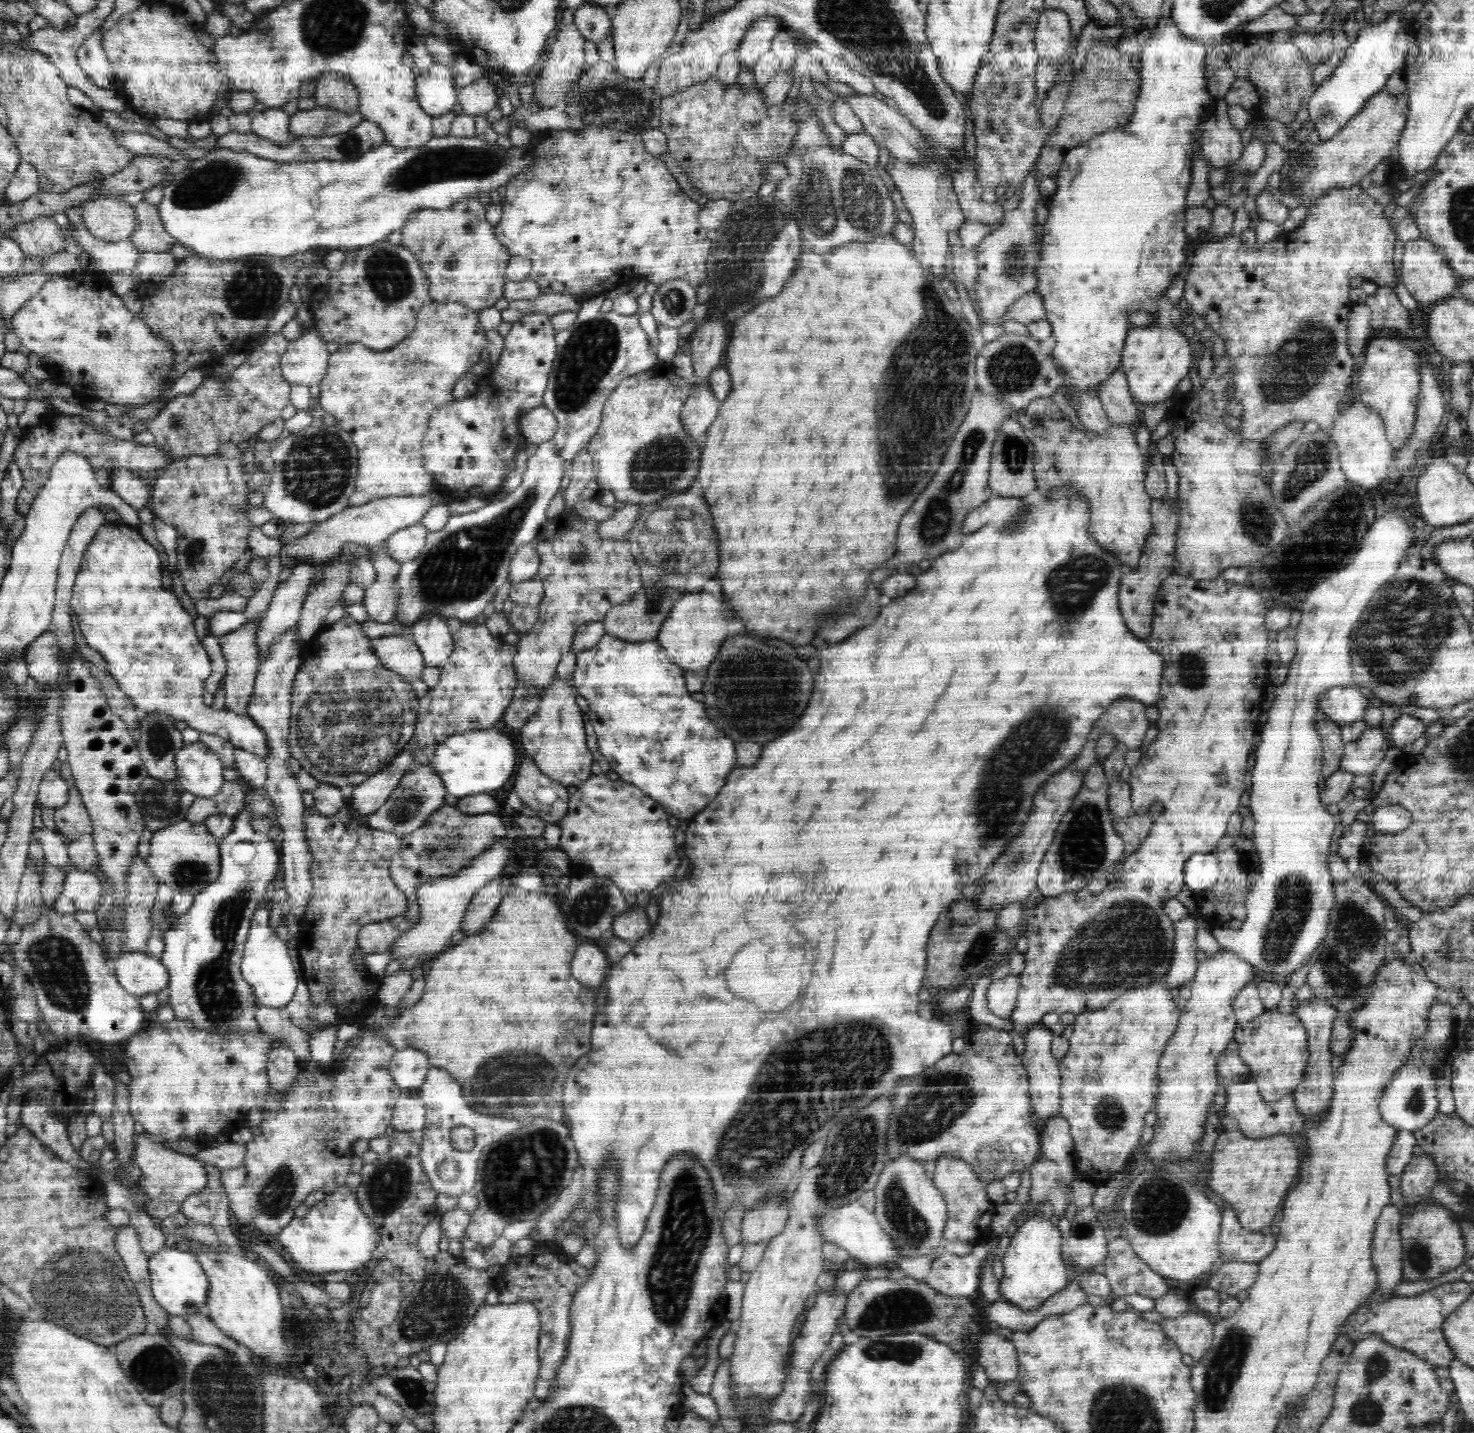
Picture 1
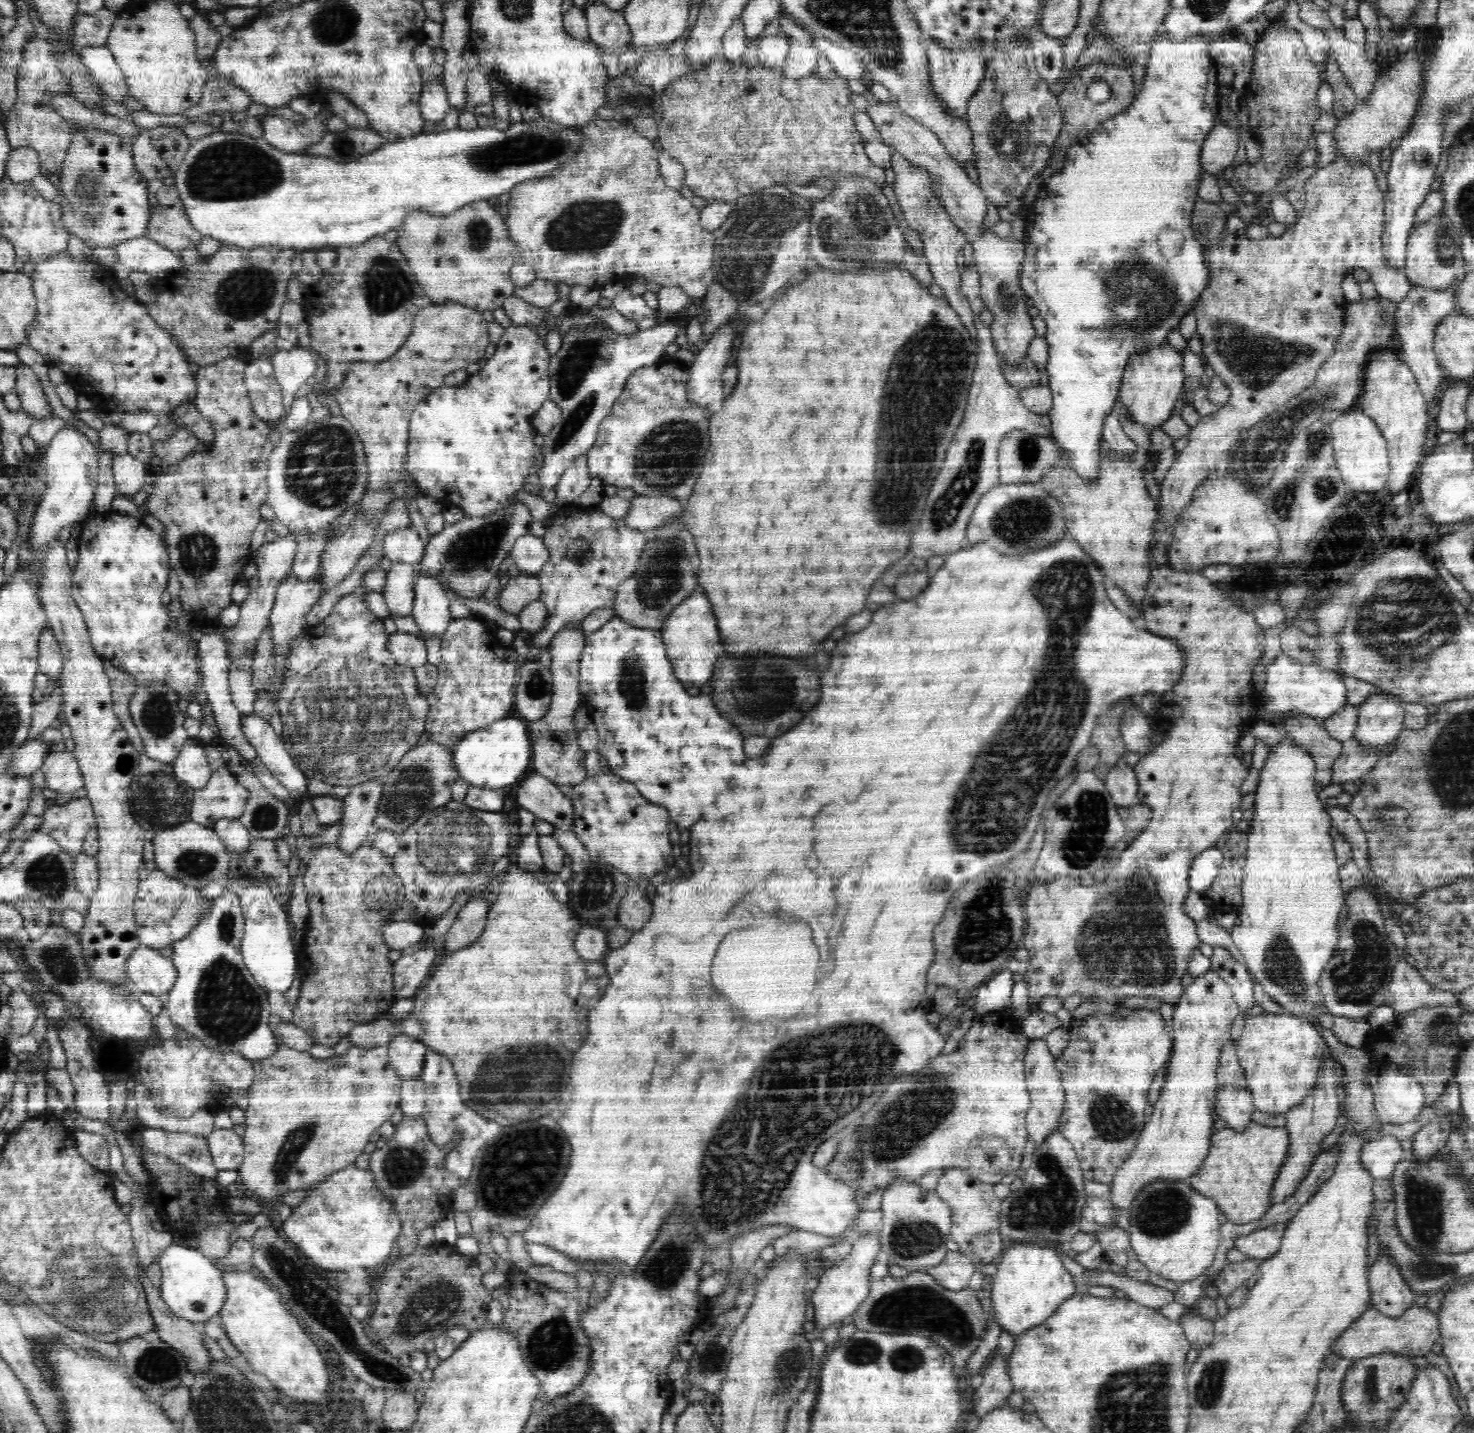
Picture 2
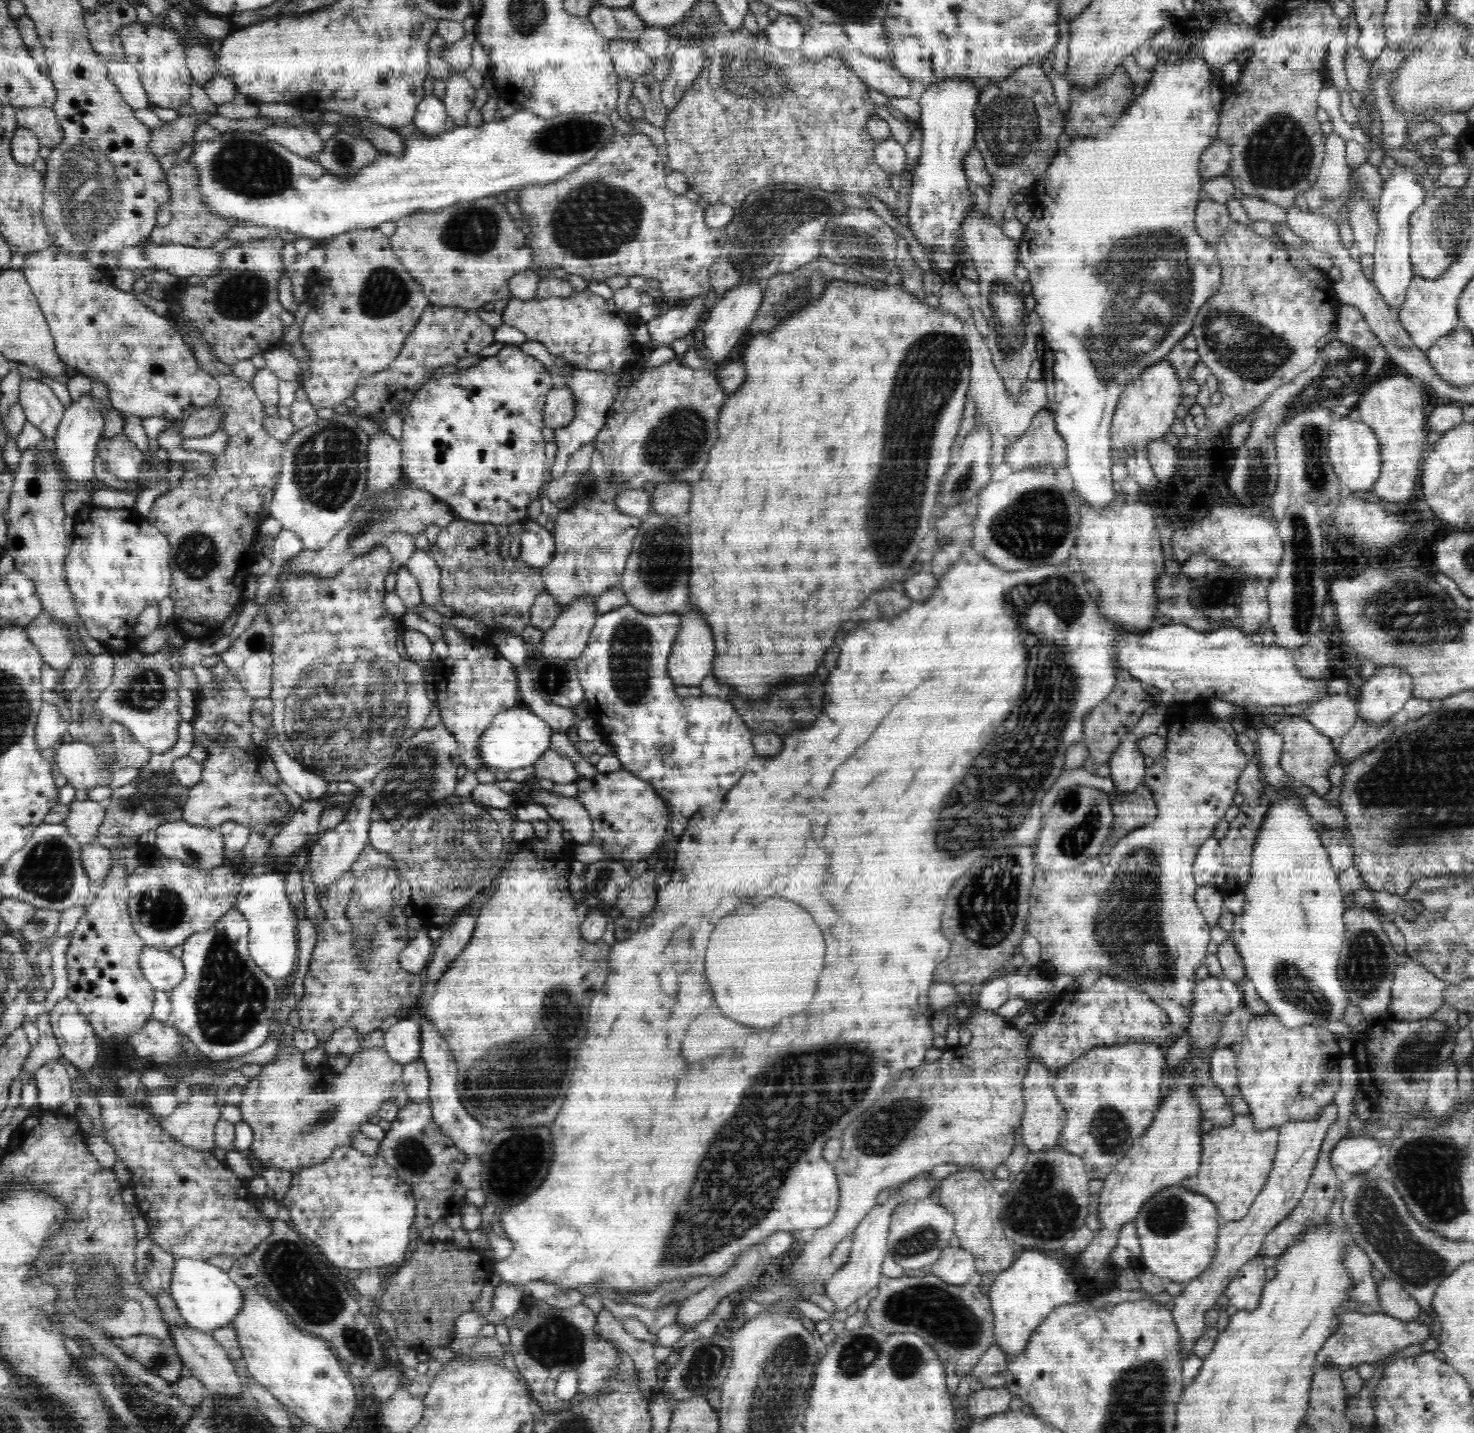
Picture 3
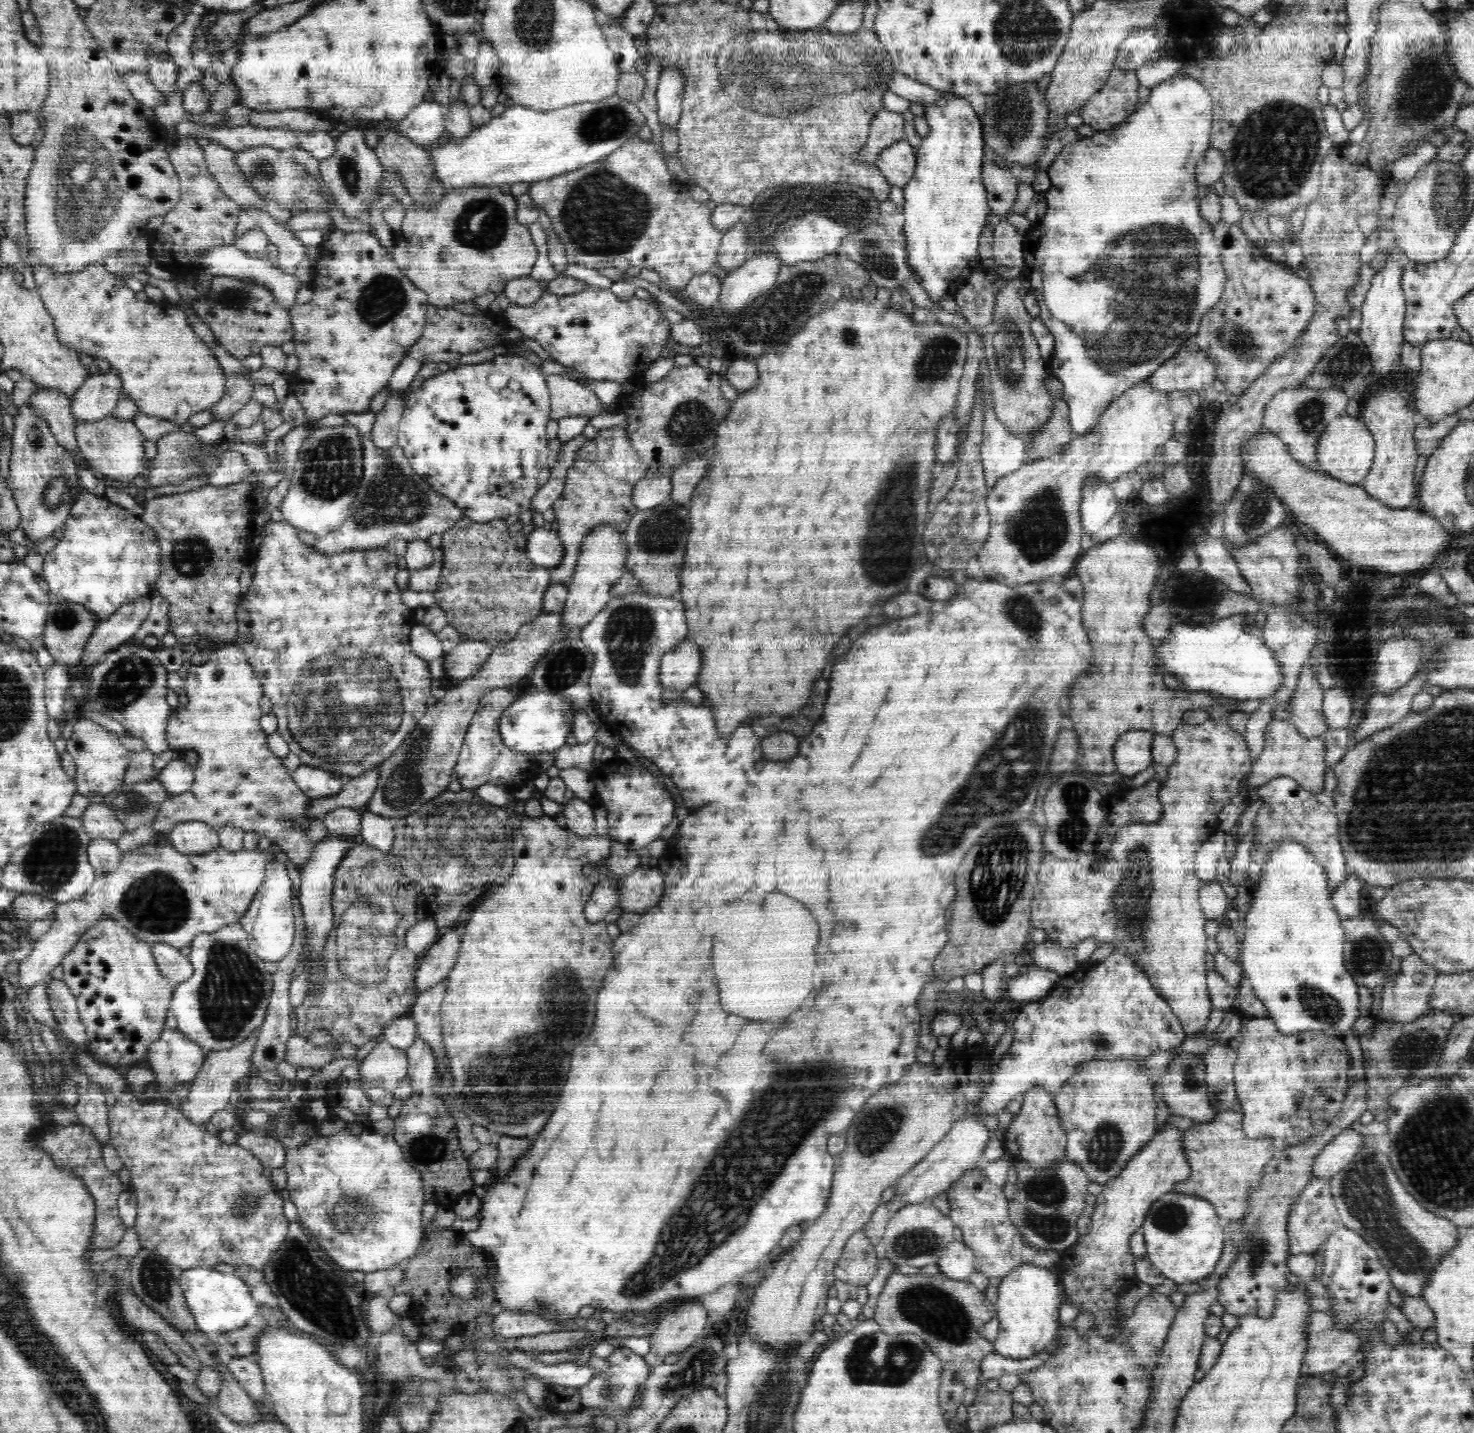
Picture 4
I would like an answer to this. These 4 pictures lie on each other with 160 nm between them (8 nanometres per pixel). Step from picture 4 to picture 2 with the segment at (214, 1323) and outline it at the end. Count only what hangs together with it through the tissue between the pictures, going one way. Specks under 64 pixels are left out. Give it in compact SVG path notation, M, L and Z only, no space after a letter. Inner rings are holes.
M171 1243L162 1251L158 1261L162 1271L159 1295L176 1316L193 1323L217 1319L227 1299L227 1285L224 1284L221 1270L200 1249Z

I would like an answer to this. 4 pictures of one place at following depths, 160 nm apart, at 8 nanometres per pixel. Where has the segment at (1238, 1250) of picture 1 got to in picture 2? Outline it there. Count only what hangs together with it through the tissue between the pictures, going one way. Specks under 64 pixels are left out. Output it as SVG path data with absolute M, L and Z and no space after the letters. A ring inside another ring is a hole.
M1286 1221L1278 1222L1278 1224L1268 1226L1268 1228L1238 1236L1235 1238L1233 1246L1236 1246L1236 1250L1248 1254L1249 1258L1270 1258L1281 1247L1281 1240L1286 1227Z

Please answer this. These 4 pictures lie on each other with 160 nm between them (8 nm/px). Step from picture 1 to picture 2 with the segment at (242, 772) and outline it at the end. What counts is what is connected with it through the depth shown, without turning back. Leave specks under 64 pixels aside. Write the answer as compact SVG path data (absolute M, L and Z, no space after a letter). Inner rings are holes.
M203 634L202 638L197 640L199 658L199 672L202 675L203 690L207 693L209 706L220 729L220 735L224 741L233 744L232 748L237 750L249 763L257 757L256 749L249 744L242 729L240 729L240 720L243 715L233 703L229 689L229 659L227 658L226 645L220 635Z

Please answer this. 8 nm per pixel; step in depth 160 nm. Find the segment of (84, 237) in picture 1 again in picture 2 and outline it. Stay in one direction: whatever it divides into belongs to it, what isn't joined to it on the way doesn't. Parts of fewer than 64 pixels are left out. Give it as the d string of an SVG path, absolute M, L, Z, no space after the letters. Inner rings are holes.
M147 237L126 240L114 250L118 263L132 268L133 271L147 272L154 279L167 278L185 268L180 259L180 252L159 246Z

